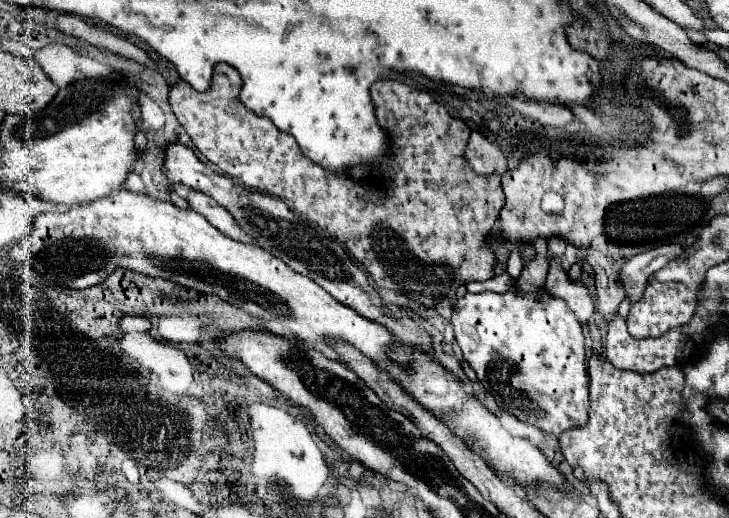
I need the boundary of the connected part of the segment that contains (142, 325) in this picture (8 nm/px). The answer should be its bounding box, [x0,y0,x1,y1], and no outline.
[120,316,152,332]

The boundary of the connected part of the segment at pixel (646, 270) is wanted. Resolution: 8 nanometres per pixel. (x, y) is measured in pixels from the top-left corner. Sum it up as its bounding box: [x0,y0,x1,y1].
[622,244,684,304]

